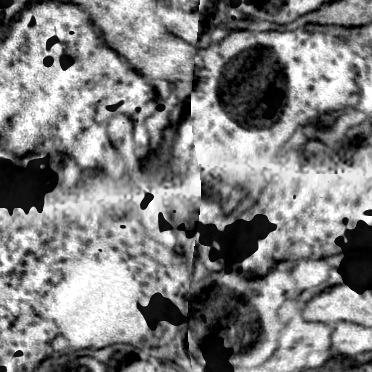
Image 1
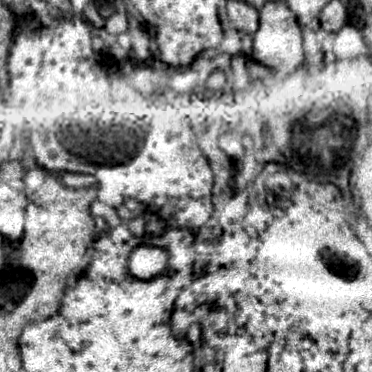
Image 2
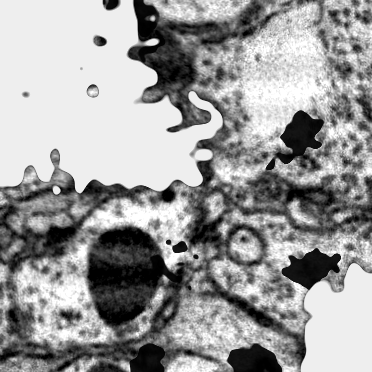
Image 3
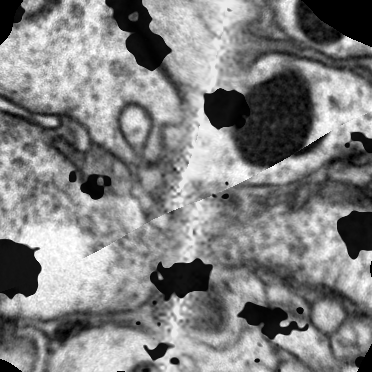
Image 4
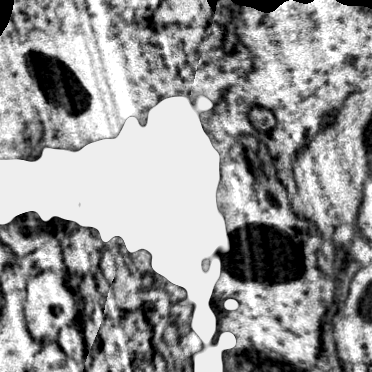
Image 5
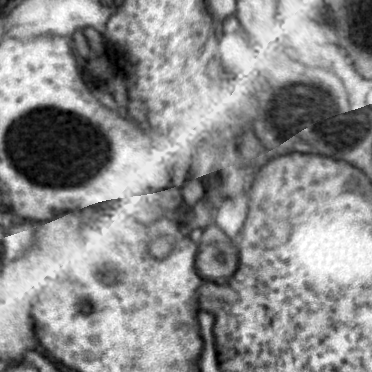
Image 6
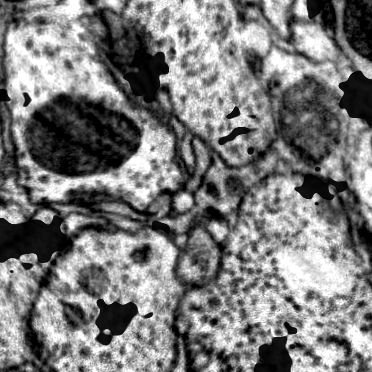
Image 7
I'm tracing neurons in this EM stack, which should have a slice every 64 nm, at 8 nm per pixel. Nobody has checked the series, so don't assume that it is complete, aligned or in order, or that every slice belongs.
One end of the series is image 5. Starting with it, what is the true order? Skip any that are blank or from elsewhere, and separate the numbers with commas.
5, 2, 3, 4, 1, 6, 7

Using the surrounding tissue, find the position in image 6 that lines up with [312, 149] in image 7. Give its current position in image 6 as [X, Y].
[340, 135]

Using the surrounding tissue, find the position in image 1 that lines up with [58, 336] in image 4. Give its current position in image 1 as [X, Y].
[112, 364]

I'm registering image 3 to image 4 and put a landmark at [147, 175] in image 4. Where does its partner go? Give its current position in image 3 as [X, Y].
[221, 208]

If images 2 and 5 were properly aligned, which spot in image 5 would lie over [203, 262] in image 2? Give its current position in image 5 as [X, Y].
[217, 98]

